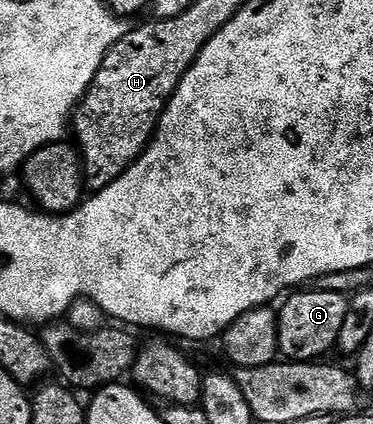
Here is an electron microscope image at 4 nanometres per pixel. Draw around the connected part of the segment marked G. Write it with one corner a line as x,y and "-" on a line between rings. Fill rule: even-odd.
311,288
289,293
283,299
284,307
279,307
276,320
278,328
276,344
279,353
285,359
294,362
314,362
323,359
327,355
324,353
336,346
338,332
342,332
342,320
346,320
348,300
347,294
322,292

